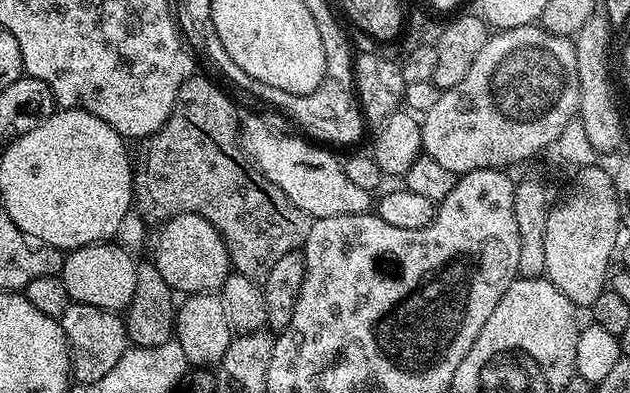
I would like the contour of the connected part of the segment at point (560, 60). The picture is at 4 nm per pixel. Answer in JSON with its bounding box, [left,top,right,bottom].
[421,23,578,174]

